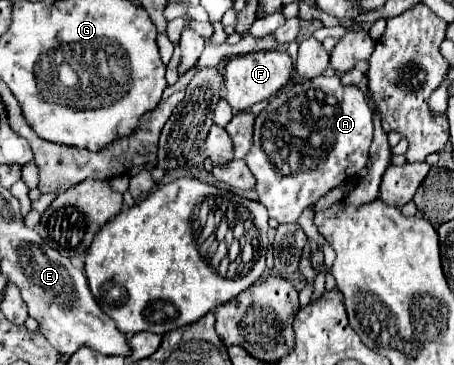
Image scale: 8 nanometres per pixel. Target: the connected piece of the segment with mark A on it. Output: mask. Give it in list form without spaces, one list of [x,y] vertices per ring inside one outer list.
[[[336,75],[294,83],[270,101],[256,117],[252,147],[244,157],[256,177],[258,201],[266,205],[268,215],[278,223],[296,223],[306,207],[346,181],[350,163],[358,163],[358,169],[366,167],[374,133],[372,115],[366,93],[342,85]]]

